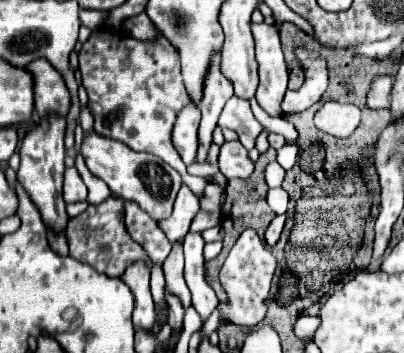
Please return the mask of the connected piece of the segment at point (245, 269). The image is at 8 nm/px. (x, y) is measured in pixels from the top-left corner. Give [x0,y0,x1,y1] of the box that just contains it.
[218,229,276,327]

